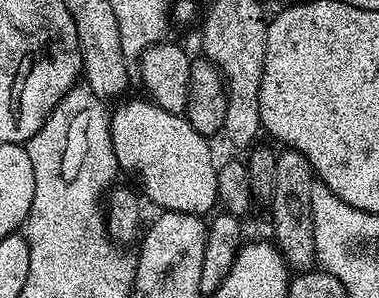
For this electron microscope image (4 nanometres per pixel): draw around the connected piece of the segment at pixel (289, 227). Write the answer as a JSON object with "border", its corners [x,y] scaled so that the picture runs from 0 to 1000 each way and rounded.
{"border":[[[744,500],[726,537],[726,604],[704,668],[720,728],[718,809],[752,862],[755,893],[794,913],[831,879],[831,792],[821,738],[821,617],[831,607],[826,557],[786,503]]]}

